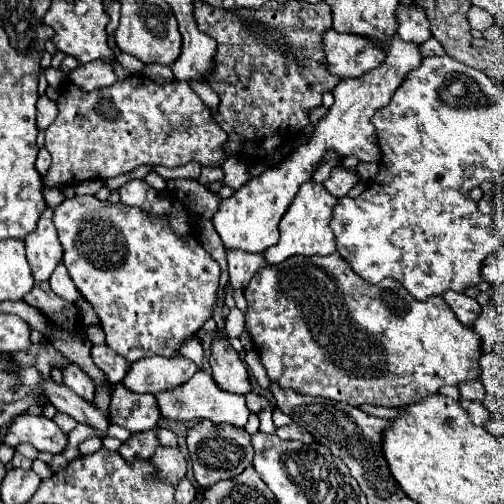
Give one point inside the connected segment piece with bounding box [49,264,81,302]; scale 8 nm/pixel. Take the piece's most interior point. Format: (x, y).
(61, 284)

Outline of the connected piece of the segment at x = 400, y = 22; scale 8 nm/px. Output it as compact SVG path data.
M399 4L397 8L397 34L405 42L425 42L431 38L429 20L417 4Z

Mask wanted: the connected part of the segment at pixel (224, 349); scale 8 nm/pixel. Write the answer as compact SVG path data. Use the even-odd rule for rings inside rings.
M217 332L211 342L211 376L213 380L227 392L247 394L251 392L251 384L247 378L247 368L239 360L239 354L231 348L227 332Z

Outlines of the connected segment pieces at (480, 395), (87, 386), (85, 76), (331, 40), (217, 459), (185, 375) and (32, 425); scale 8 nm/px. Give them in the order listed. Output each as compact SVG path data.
M479 378L459 384L459 392L461 392L461 396L463 396L463 398L469 398L469 400L479 400L479 402L483 402L483 398L485 398L483 384L481 384L481 380L479 380Z
M69 362L63 368L63 384L67 384L73 392L77 392L81 398L85 398L87 402L93 402L95 396L95 386L91 382L91 378L73 362Z
M101 60L101 62L81 64L73 72L69 72L69 80L79 88L91 92L91 90L113 86L119 78L113 70L113 60Z
M329 30L325 32L323 42L329 72L341 78L363 76L385 60L385 48L379 48L379 44L367 40L367 36L349 36Z
M199 420L187 434L187 446L195 480L203 488L217 484L219 480L239 476L253 462L251 436L243 428L235 428L231 424L211 424L211 420Z
M151 356L131 364L123 384L139 394L159 394L185 384L197 370L197 364L185 356L177 356L175 360L167 360L165 356Z
M19 414L13 418L3 442L13 448L27 442L41 452L59 454L67 446L67 434L61 432L59 426L45 416Z

